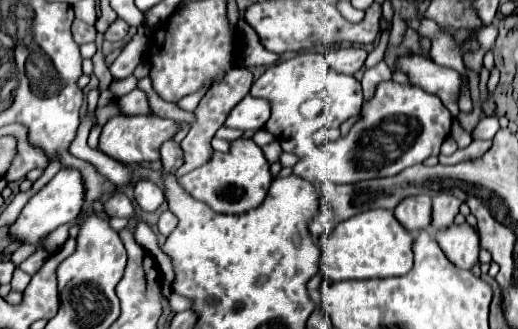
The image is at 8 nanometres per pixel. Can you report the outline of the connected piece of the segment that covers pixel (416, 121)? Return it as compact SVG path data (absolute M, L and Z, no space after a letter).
M394 81L380 83L372 101L364 103L362 119L348 137L326 141L318 151L302 157L294 165L294 175L312 183L358 183L374 177L390 177L398 171L422 163L430 155L440 155L440 147L450 133L452 115L436 95L420 87L404 87Z

